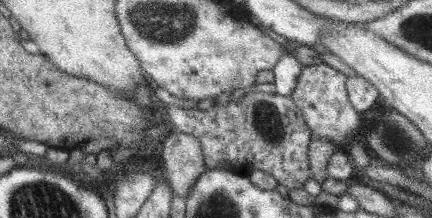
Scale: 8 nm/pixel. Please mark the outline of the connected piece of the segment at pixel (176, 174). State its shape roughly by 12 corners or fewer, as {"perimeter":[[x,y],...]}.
{"perimeter":[[174,131],[163,176],[185,198],[206,168],[199,140]]}

